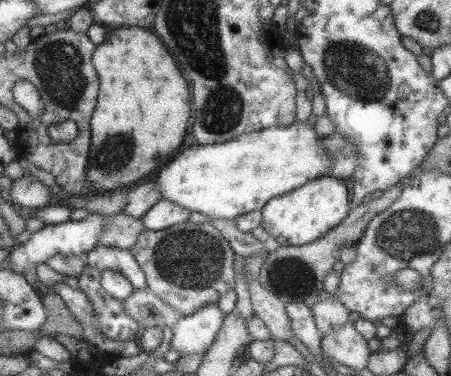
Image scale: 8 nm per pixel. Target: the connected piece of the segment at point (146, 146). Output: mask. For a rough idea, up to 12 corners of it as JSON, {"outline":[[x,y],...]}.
{"outline":[[151,28],[108,30],[87,183],[151,177],[181,148],[189,88]]}

